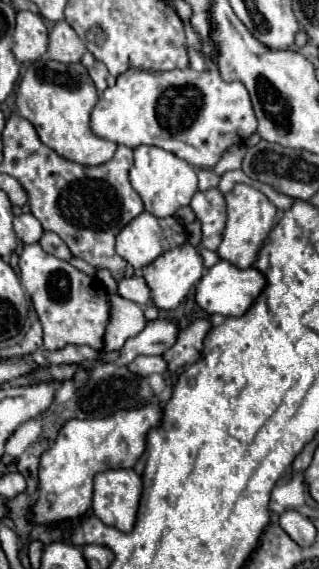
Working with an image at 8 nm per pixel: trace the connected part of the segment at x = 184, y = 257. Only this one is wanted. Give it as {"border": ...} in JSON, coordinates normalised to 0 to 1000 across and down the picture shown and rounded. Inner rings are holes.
{"border":[[[577,427],[577,431],[558,431],[533,441],[508,445],[489,459],[476,459],[458,469],[451,490],[470,504],[476,529],[489,533],[495,543],[552,543],[558,533],[596,515],[596,508],[633,490],[633,480],[639,480],[639,462],[633,462],[621,438],[596,427]]]}

